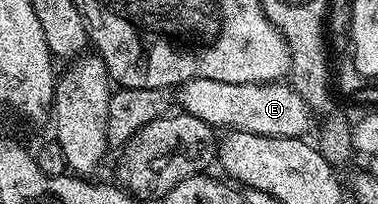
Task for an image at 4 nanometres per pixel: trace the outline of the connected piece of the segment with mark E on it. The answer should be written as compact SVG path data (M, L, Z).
M191 79L179 87L180 108L225 131L247 131L268 137L300 137L313 125L315 114L289 83L219 83L219 79Z

